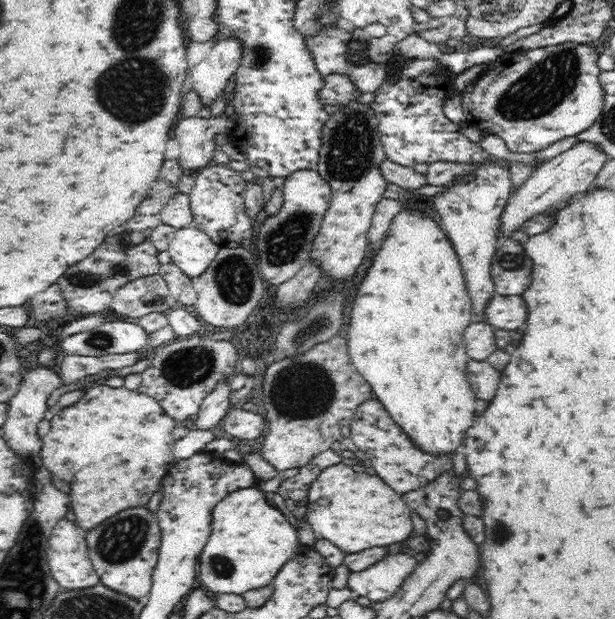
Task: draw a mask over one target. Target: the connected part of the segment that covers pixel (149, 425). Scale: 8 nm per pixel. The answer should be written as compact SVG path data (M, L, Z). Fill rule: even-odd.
M95 384L89 387L87 392L80 398L76 404L63 408L56 416L54 416L50 422L50 430L43 438L42 448L39 449L39 458L41 460L41 469L50 470L54 476L66 480L70 484L70 500L72 500L72 512L76 514L76 524L84 530L92 530L96 528L100 522L108 520L110 516L126 510L126 508L136 508L136 506L146 506L148 500L152 498L152 494L158 491L161 486L162 478L166 476L166 473L172 468L176 461L173 453L173 446L175 443L174 435L174 421L166 411L162 410L160 403L154 400L151 396L142 394L138 391L130 391L126 387L111 388L107 385Z

